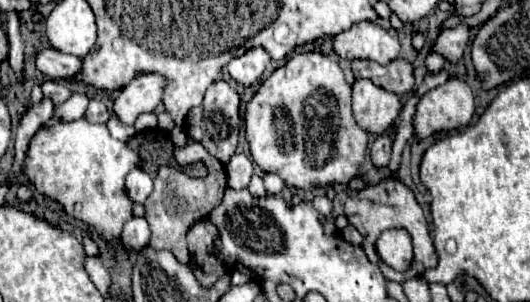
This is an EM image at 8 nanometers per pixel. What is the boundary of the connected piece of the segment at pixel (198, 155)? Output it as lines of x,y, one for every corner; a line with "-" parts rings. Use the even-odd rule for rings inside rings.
189,138
189,144
183,148
175,148
175,160
179,164
197,164
203,162
207,166
207,176
205,178
189,178
185,176
181,170
177,168
169,168
169,166
161,166
157,172
155,188
149,194
149,198
145,200
145,218
151,226
151,242
149,246
153,250
169,250
173,252
173,256
187,264
189,262
189,250
187,250
187,230
199,222
199,220
207,220
211,210
215,210
215,206
223,200
223,192
227,188
227,176
225,176
225,168
219,160
215,160
199,142

